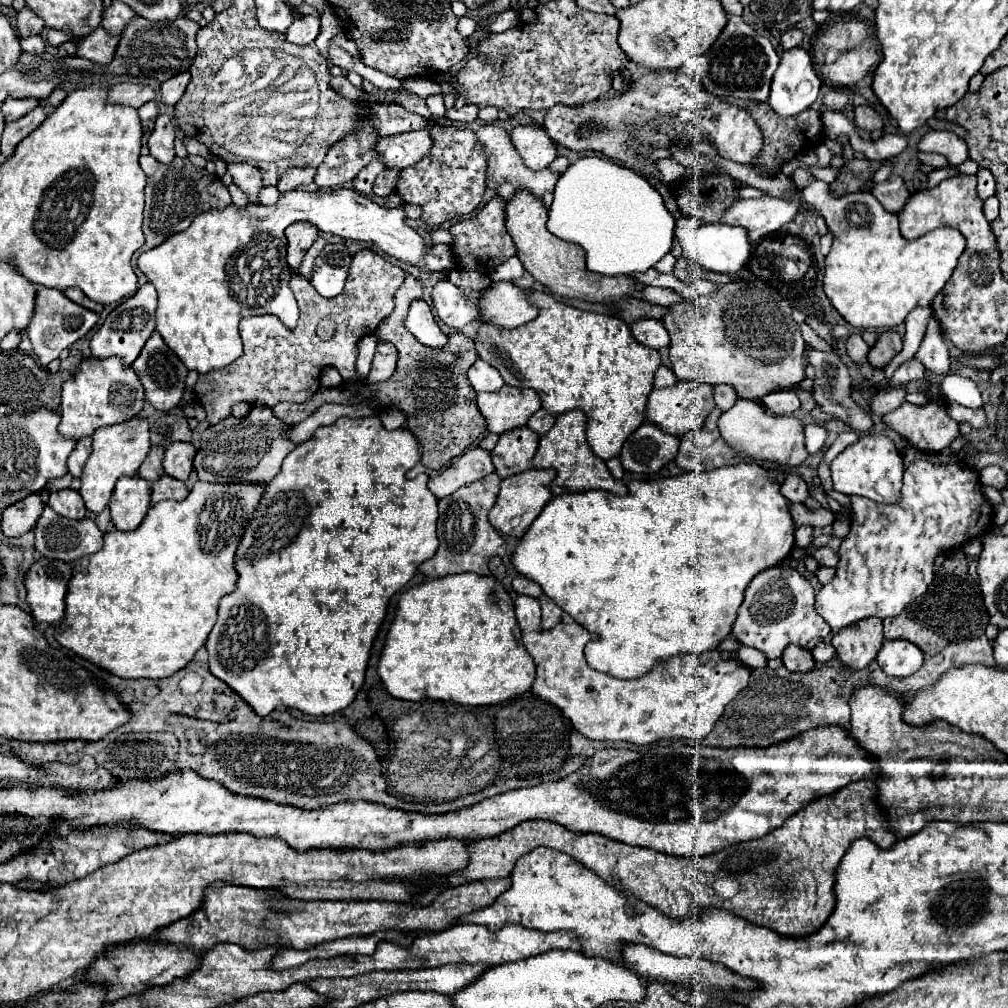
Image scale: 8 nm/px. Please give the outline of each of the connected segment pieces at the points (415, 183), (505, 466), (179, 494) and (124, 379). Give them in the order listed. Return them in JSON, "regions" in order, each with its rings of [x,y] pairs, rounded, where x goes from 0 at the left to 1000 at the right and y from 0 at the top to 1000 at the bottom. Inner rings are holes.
{"regions":[[[[434,125],[428,129],[428,135],[432,141],[428,153],[422,155],[422,159],[400,169],[394,190],[402,200],[416,202],[420,206],[418,218],[424,222],[439,222],[443,218],[463,214],[475,204],[481,190],[481,153],[471,141],[467,129]]],[[[523,423],[499,429],[495,433],[493,442],[487,446],[489,462],[495,474],[505,474],[529,464],[527,456],[533,448],[533,440],[535,440],[535,431],[531,431]]],[[[160,472],[156,480],[152,480],[152,490],[150,490],[150,498],[156,500],[160,496],[184,496],[188,486],[184,482],[184,478],[180,476],[174,476],[170,472]]],[[[114,353],[106,357],[82,357],[76,371],[63,381],[59,431],[74,438],[84,433],[92,433],[96,425],[104,425],[136,413],[142,407],[142,399],[144,389],[130,363],[120,361],[120,357]]]]}

